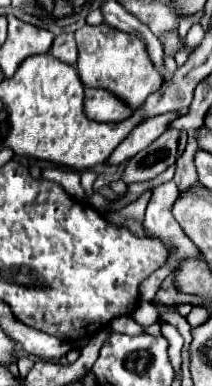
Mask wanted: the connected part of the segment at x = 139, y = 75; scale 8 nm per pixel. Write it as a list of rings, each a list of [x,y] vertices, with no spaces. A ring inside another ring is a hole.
[[[85,24],[75,32],[77,46],[79,46],[79,60],[77,70],[79,78],[87,82],[89,88],[105,88],[125,100],[131,108],[139,108],[147,96],[161,88],[163,78],[157,74],[157,68],[153,62],[149,62],[149,54],[145,50],[145,42],[137,36],[125,34],[117,28],[111,28],[107,24],[89,26]]]

